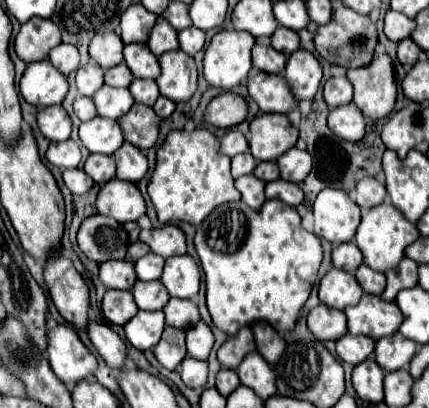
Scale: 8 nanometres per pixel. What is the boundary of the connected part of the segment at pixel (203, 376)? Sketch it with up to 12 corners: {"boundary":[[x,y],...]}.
{"boundary":[[186,355],[180,377],[192,389],[204,387],[208,363]]}

